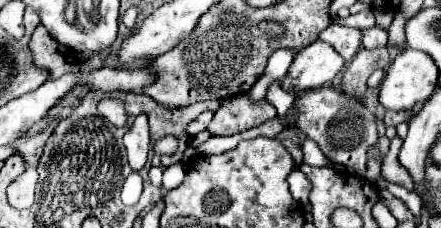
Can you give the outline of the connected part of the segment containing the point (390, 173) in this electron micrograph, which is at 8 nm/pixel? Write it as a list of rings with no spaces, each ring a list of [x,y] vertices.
[[[393,138],[391,140],[391,148],[387,152],[387,156],[383,158],[383,178],[387,178],[389,182],[395,182],[399,186],[405,186],[405,188],[411,188],[411,176],[403,170],[403,166],[399,164],[397,160],[397,154],[399,154],[399,148],[401,148],[403,140],[401,138]]]

